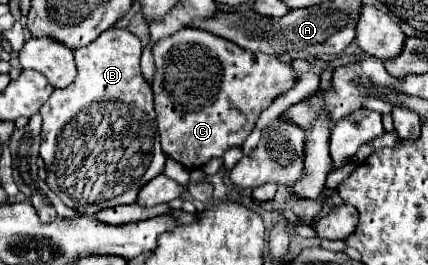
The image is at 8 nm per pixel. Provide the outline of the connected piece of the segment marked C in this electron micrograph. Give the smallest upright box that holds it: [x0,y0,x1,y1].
[153,28,297,170]

